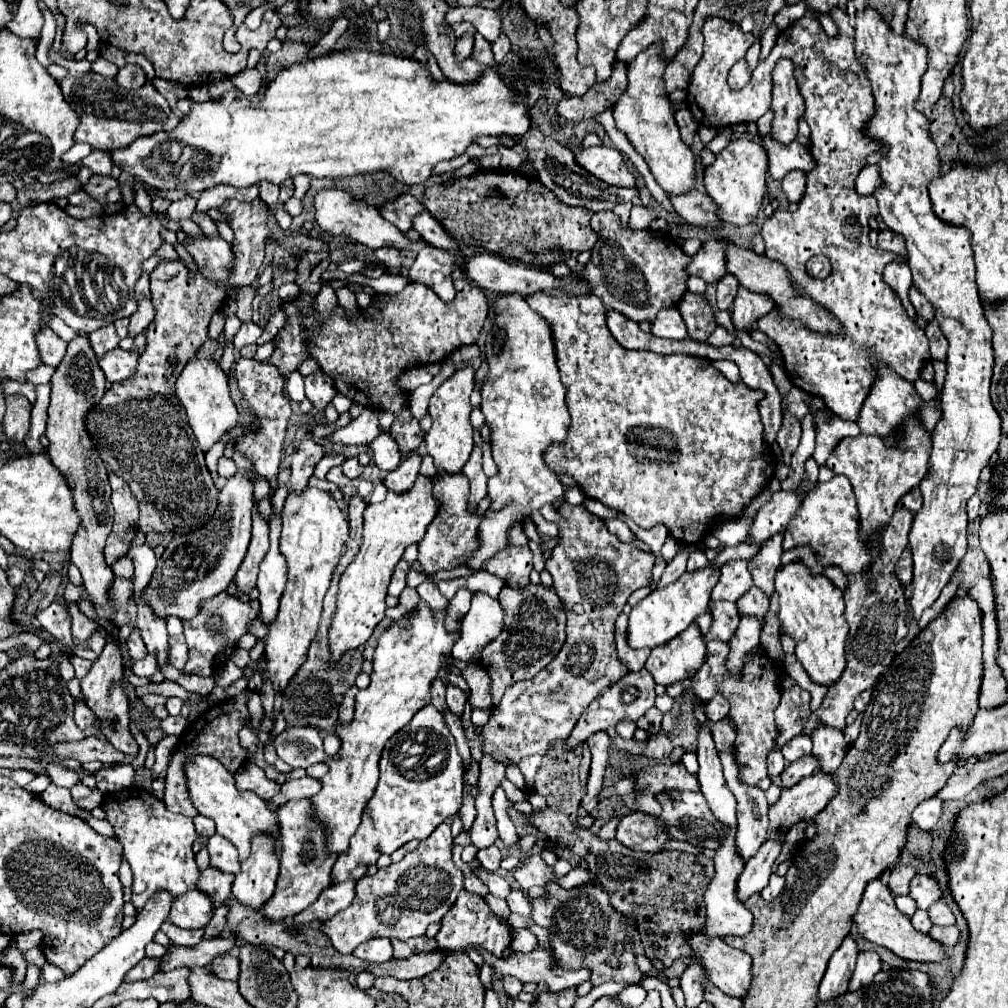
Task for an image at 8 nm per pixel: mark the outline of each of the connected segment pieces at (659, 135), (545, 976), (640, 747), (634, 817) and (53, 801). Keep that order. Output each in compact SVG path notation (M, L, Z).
M655 46L639 54L635 62L629 62L629 86L627 92L613 106L613 118L617 122L617 128L627 134L631 146L645 158L657 184L669 194L685 194L695 188L695 156L691 148L681 140L679 128L673 118L671 100L665 96L665 68L667 62L659 62L659 50L655 50Z
M537 948L529 954L519 954L513 952L509 958L491 958L485 954L485 950L479 950L483 960L499 970L503 976L513 976L521 982L539 982L543 980L549 988L549 992L561 992L565 988L575 988L581 982L591 978L591 970L581 968L581 970L565 970L553 962L551 950Z
M619 735L612 738L611 742L619 750L627 751L636 755L642 754L646 746L646 742L636 743L633 739L623 740Z
M631 812L619 820L615 840L631 850L659 852L667 840L655 818L645 812Z
M51 784L51 786L47 786L47 790L39 798L41 798L41 802L45 802L47 806L51 806L55 810L61 810L61 812L67 812L67 814L73 814L73 816L89 816L89 812L79 810L73 804L67 788L59 788L59 786Z

